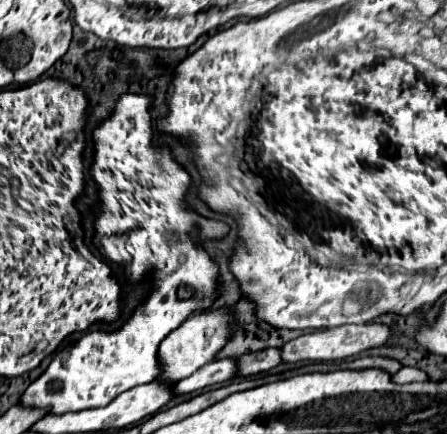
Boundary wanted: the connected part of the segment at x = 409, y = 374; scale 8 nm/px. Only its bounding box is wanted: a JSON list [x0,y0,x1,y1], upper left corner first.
[393,366,427,384]

